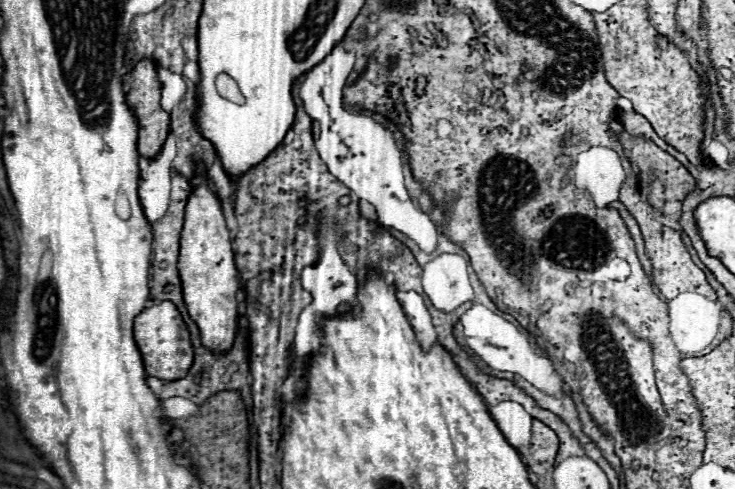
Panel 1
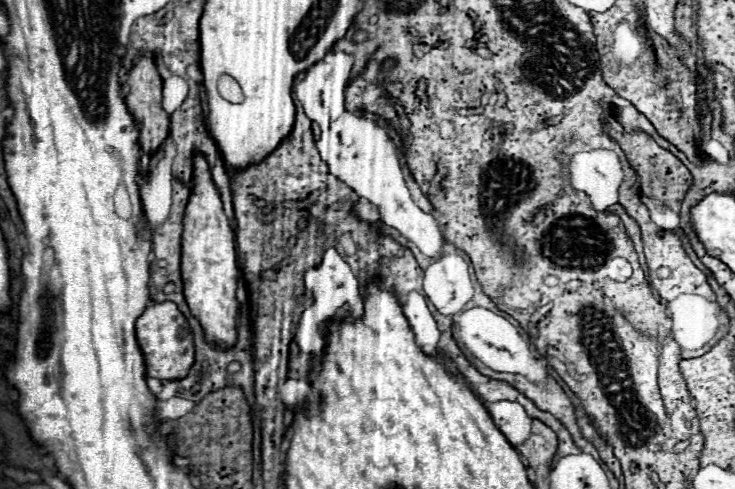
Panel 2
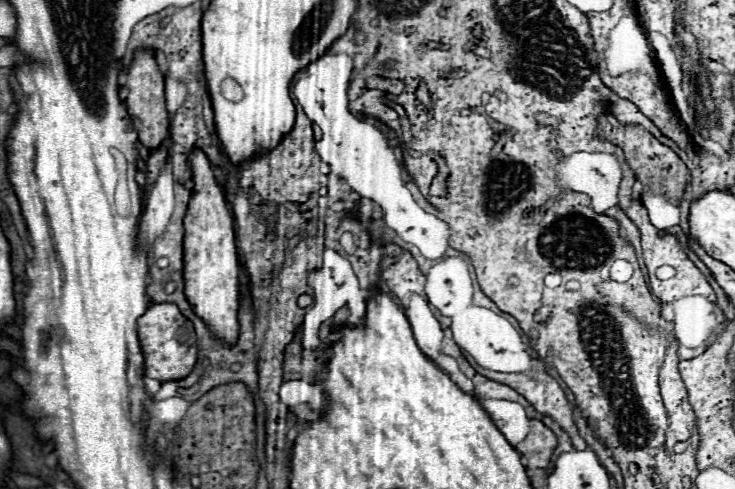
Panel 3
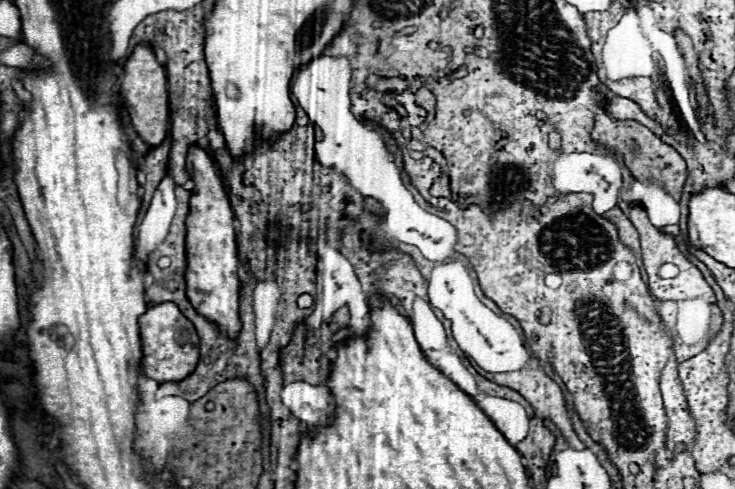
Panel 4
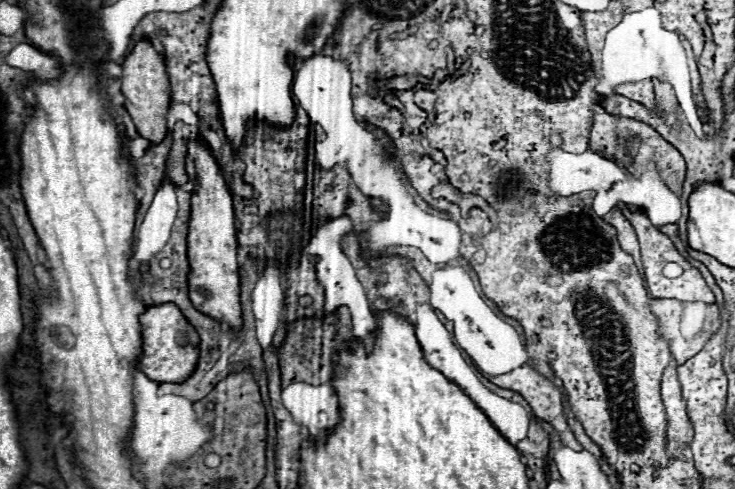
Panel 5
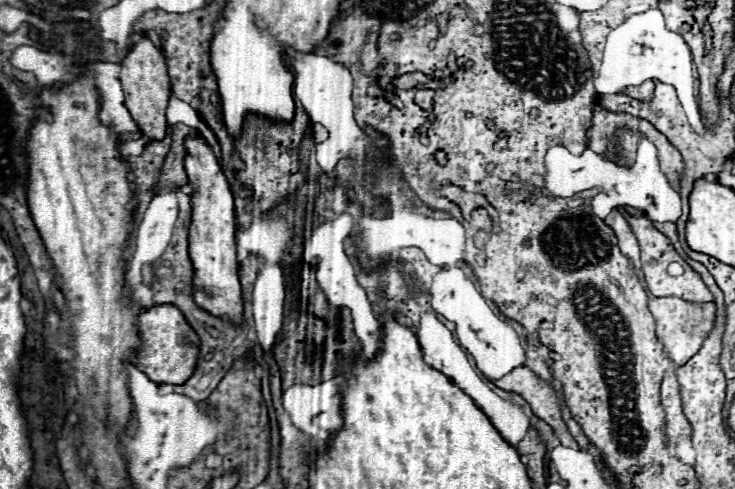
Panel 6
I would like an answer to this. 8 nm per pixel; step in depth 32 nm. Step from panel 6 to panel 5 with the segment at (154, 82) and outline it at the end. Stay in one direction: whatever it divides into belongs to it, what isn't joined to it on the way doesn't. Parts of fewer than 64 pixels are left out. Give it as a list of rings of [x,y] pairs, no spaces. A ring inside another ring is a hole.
[[[150,40],[136,42],[134,50],[124,58],[120,82],[122,82],[122,92],[126,96],[124,106],[130,112],[140,136],[150,142],[162,142],[168,130],[166,112],[170,106],[170,82],[168,82],[164,58],[156,52]]]

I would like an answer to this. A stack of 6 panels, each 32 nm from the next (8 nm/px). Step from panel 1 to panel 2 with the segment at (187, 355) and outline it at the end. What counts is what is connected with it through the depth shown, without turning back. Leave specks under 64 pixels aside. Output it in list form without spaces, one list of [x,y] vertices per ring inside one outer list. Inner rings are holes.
[[[162,302],[148,306],[136,320],[136,338],[146,362],[146,376],[158,380],[180,380],[188,376],[194,364],[194,336],[190,324],[174,302]]]

